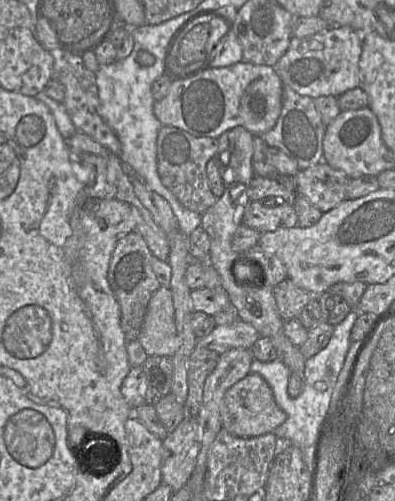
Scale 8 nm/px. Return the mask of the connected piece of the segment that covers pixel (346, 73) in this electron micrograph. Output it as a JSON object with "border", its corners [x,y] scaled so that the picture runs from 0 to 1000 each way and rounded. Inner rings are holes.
{"border":[[[884,52],[830,56],[792,68],[792,80],[818,88],[813,100],[757,104],[754,92],[767,76],[739,74],[729,98],[691,132],[716,170],[727,170],[767,192],[792,198],[808,192],[861,192],[871,184],[911,170],[909,120],[919,80],[927,70],[906,70]]]}

